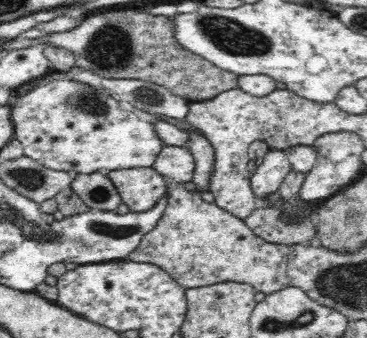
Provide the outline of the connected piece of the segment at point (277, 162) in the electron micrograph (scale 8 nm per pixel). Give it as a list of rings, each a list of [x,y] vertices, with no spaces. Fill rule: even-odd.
[[[270,149],[263,158],[264,162],[251,175],[252,190],[257,198],[276,192],[286,175],[293,170],[286,157],[286,151]]]

